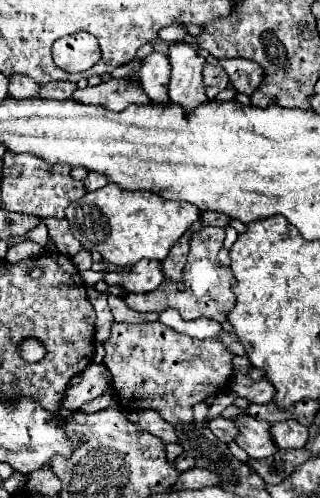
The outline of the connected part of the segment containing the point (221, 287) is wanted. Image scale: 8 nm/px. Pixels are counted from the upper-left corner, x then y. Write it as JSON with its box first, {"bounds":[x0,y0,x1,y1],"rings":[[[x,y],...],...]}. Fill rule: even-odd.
{"bounds":[123,226,235,322],"rings":[[[203,226],[199,232],[193,232],[191,236],[191,252],[183,270],[183,282],[185,288],[179,290],[171,282],[163,282],[157,290],[145,292],[145,294],[127,294],[123,300],[131,310],[139,312],[161,312],[165,308],[175,308],[179,310],[183,320],[197,320],[197,318],[211,318],[217,322],[225,322],[229,310],[235,306],[235,294],[231,290],[235,278],[231,268],[223,266],[217,260],[217,248],[209,244],[223,244],[225,240],[225,230],[219,226]]]}

